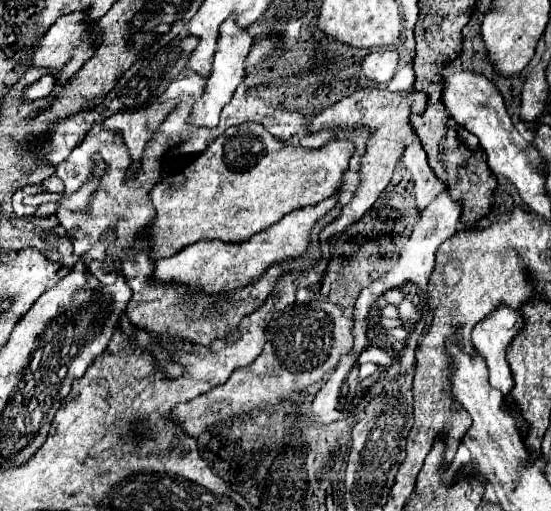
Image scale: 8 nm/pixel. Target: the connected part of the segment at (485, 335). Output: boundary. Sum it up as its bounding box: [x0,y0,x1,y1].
[471,303,525,393]

